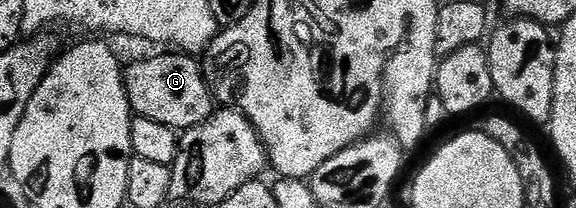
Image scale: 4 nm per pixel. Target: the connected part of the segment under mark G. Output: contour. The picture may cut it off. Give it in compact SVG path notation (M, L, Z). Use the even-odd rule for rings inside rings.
M172 54L176 56L152 56L149 60L136 60L124 68L124 89L128 91L128 101L133 113L142 118L151 118L154 122L162 122L162 126L170 126L177 130L187 130L204 124L212 116L214 101L212 89L204 77L201 61L192 54Z

